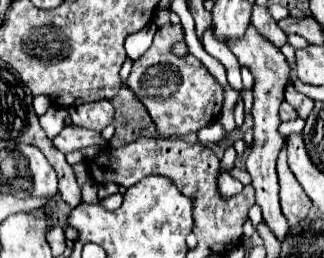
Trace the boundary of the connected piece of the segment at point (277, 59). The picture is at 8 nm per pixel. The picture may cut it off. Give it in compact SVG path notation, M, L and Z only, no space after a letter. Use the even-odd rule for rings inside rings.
M250 26L246 30L246 36L242 36L240 40L232 40L228 42L228 48L232 50L232 54L238 58L238 62L242 66L248 66L248 70L254 76L254 108L252 108L252 118L254 118L254 142L250 146L250 154L246 158L246 172L252 178L252 186L256 190L256 204L260 204L262 208L262 216L268 222L270 230L274 232L274 236L280 240L288 234L290 226L288 220L284 218L284 214L280 212L280 200L278 200L278 176L276 176L276 158L278 152L282 148L284 136L278 132L278 126L282 124L278 108L284 100L284 86L288 82L288 62L284 58L284 54L272 46L268 40L264 40L254 26Z

